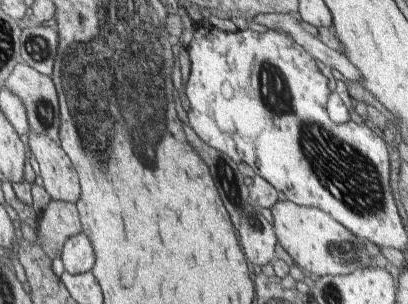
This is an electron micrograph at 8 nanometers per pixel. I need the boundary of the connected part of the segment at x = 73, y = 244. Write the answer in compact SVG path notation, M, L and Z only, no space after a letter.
M82 232L68 238L62 248L61 259L65 270L70 274L77 275L92 270L96 258L88 236Z

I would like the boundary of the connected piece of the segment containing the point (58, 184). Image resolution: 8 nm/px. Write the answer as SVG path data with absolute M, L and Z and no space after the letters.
M29 131L28 136L30 152L38 162L44 188L51 198L62 202L78 202L78 173L57 139L34 131Z

